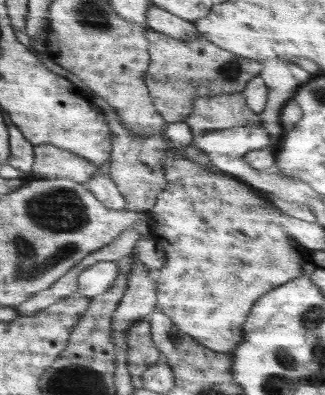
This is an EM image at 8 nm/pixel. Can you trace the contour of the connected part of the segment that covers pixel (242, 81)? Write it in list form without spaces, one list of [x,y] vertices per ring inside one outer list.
[[[148,29],[145,36],[149,41],[148,51],[151,57],[149,68],[145,72],[145,83],[157,112],[165,118],[167,125],[185,121],[193,110],[195,98],[243,91],[246,83],[259,76],[263,70],[262,62],[242,58],[221,49],[203,36],[182,40],[151,29]]]

